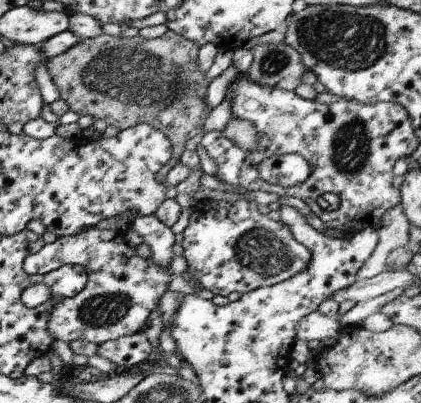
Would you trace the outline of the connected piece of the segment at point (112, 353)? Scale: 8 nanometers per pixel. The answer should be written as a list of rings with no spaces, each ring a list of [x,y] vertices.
[[[143,330],[129,336],[122,336],[115,340],[108,340],[98,344],[96,354],[116,365],[117,370],[134,370],[135,365],[142,363],[152,347],[144,335]]]

